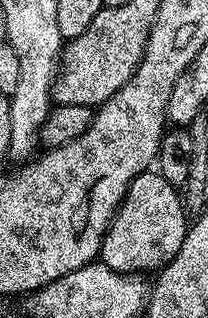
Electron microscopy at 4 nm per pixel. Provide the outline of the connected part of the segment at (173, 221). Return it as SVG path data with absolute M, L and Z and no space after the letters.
M155 169L144 170L128 185L126 196L120 207L116 209L112 223L108 225L100 245L99 261L109 266L114 272L123 274L144 276L147 275L147 270L152 270L151 272L163 270L166 264L170 264L170 260L174 260L174 256L178 256L178 248L182 248L182 240L188 235L190 218L187 216L189 217L185 203L182 201L181 191L172 186L170 180L166 180L166 176L162 176Z

